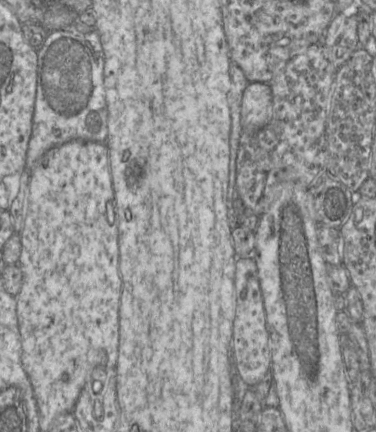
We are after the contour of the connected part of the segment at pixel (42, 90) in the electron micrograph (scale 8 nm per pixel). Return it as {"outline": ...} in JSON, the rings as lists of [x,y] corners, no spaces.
{"outline":[[[74,27],[49,32],[37,57],[37,89],[26,156],[29,174],[51,148],[73,140],[105,143],[108,134],[104,53],[98,32],[84,34]]]}

